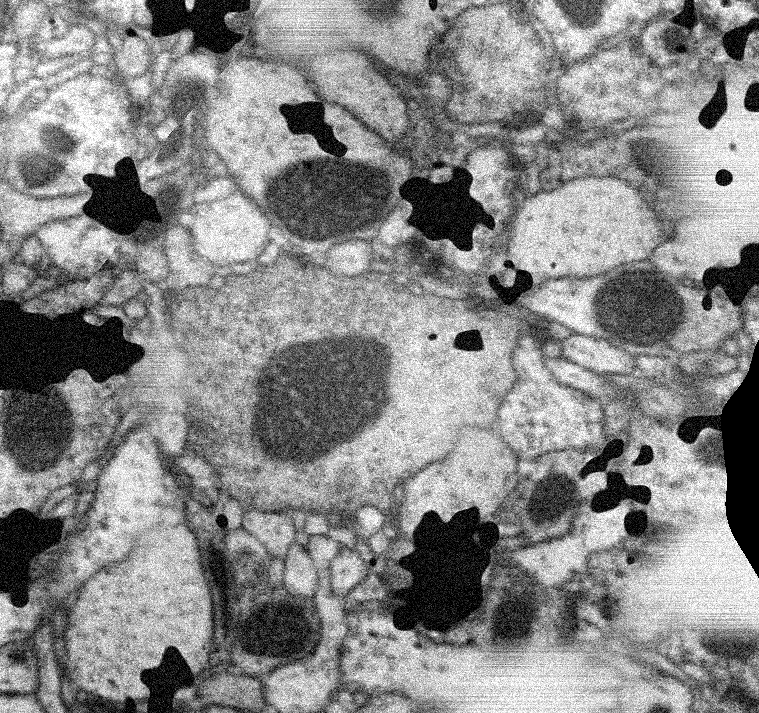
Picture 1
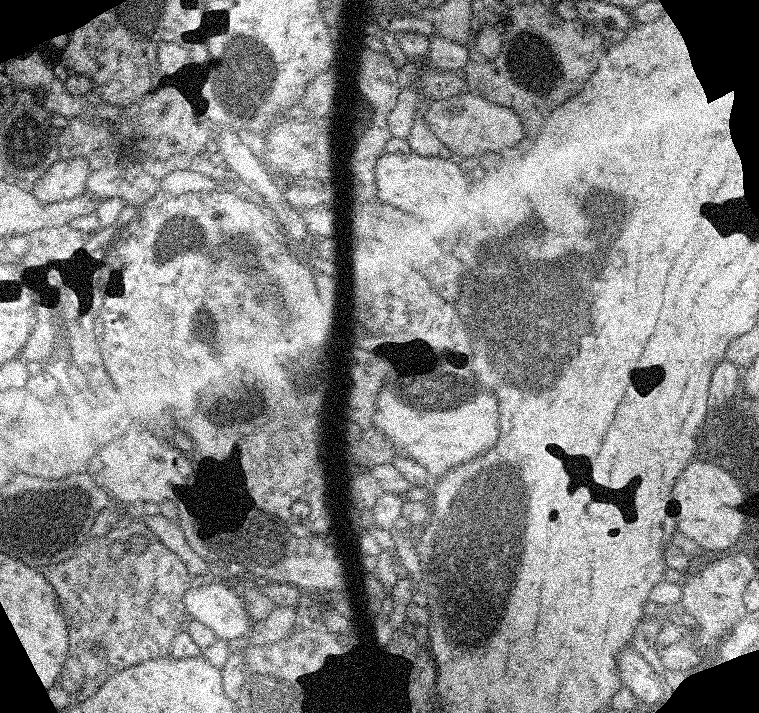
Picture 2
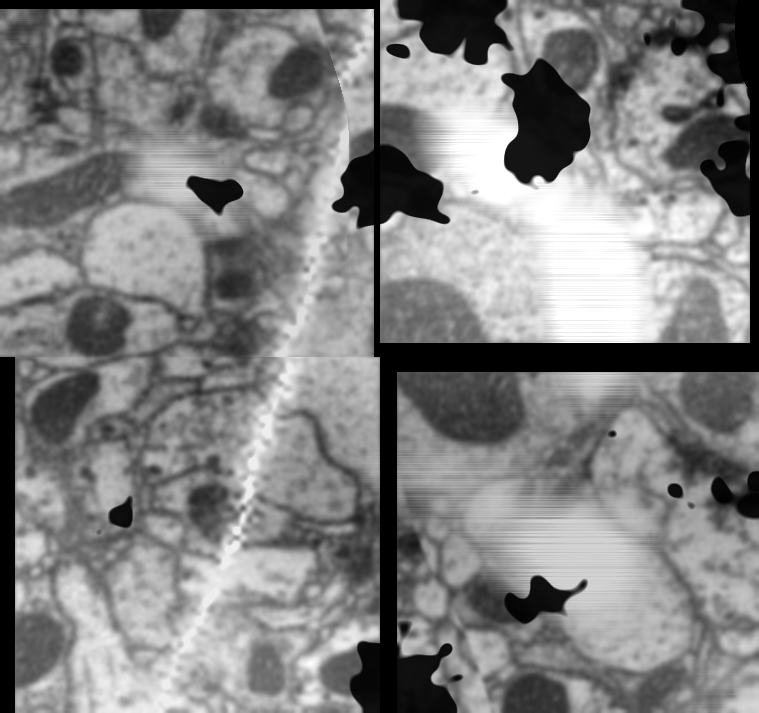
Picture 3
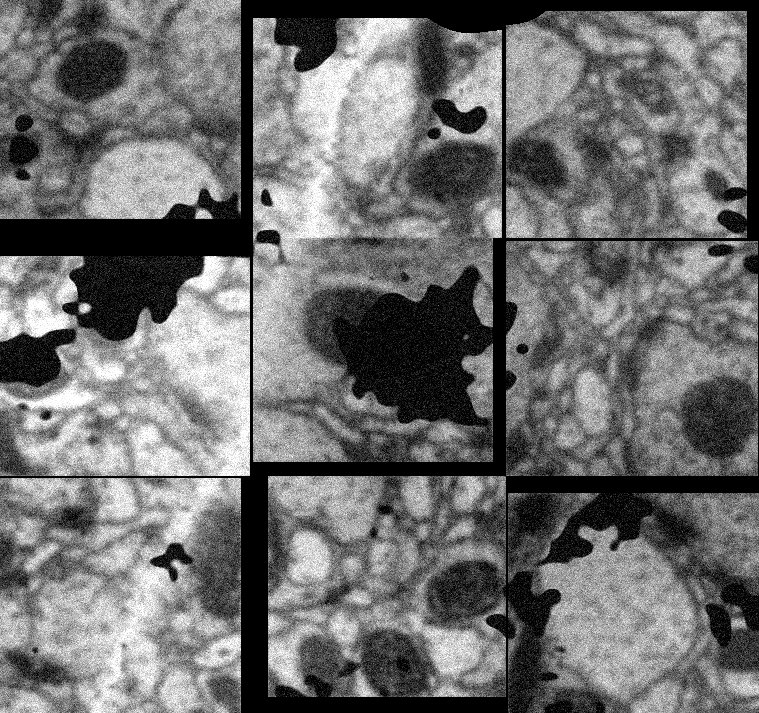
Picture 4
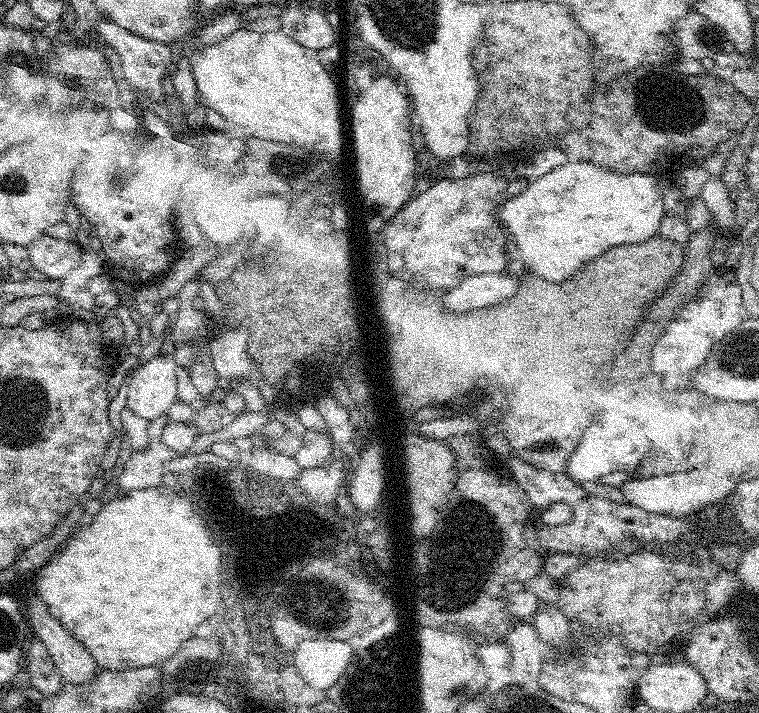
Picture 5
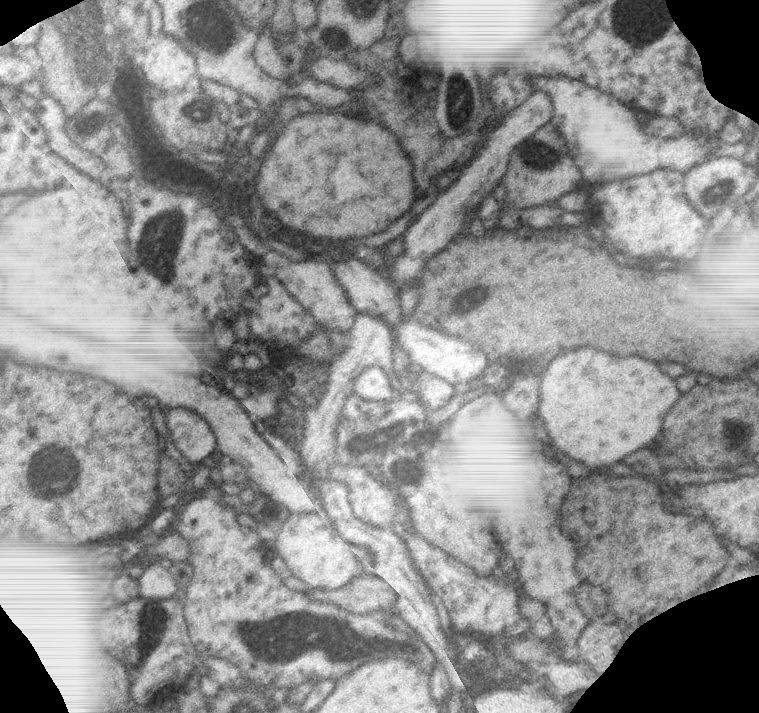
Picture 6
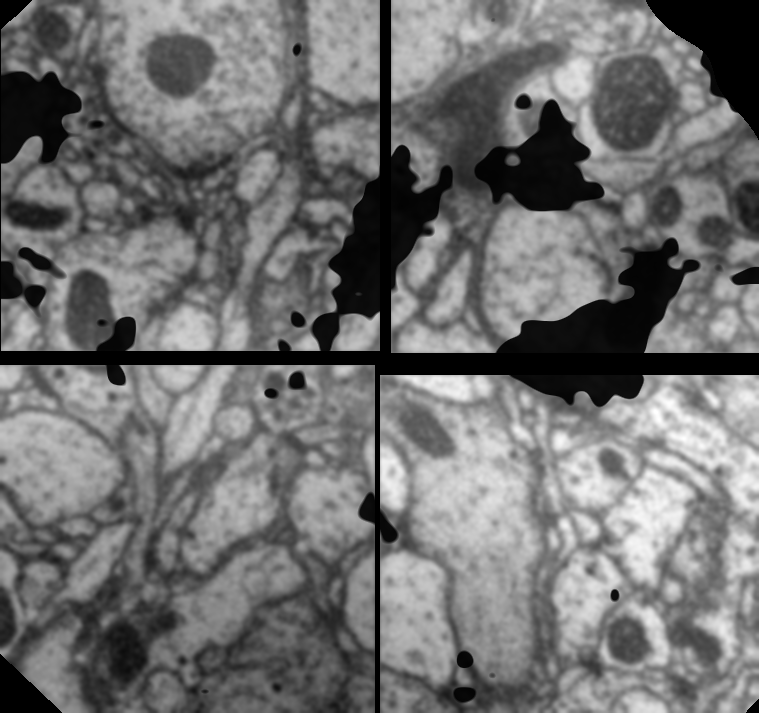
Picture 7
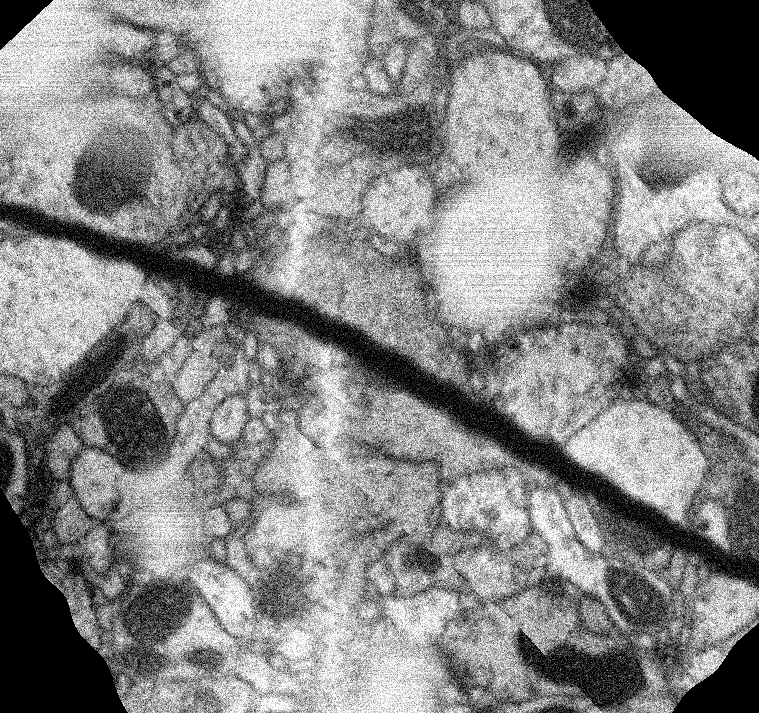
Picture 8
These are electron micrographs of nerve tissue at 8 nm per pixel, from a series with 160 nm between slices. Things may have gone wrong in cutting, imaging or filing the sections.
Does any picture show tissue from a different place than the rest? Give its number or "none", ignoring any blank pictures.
2

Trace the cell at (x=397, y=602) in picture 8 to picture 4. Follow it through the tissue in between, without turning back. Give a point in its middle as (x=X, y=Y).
(x=115, y=497)

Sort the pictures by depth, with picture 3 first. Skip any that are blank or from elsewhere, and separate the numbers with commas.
3, 1, 8, 4, 5, 7, 6

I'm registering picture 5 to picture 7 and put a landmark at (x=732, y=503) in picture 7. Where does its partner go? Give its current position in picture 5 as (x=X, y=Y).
(x=679, y=492)

